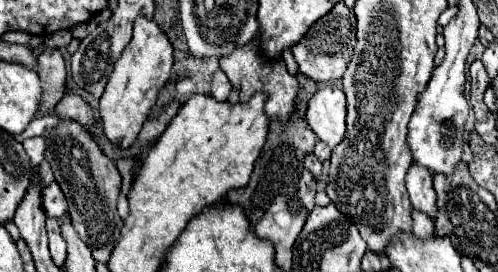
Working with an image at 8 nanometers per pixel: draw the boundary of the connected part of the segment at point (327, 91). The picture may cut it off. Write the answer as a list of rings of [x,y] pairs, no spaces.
[[[325,86],[313,94],[307,108],[307,122],[311,130],[335,148],[345,138],[347,130],[347,108],[345,108],[345,92],[337,86]]]

